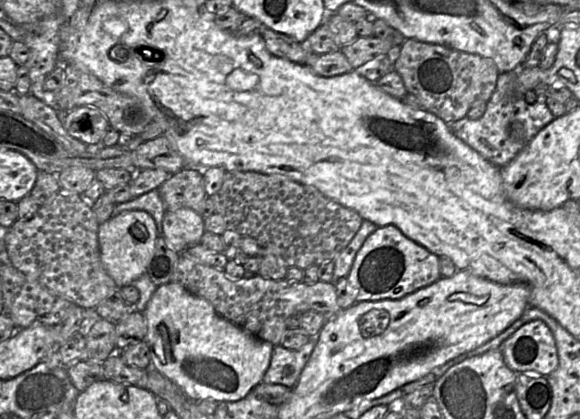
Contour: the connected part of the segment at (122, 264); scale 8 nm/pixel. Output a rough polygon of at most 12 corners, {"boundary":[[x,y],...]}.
{"boundary":[[144,210],[99,224],[100,259],[119,289],[147,272],[158,232]]}

